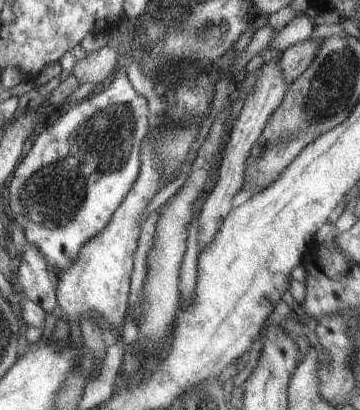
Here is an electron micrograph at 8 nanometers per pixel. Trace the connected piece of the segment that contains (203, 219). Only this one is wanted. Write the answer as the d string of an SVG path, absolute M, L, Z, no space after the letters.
M279 61L265 62L262 66L260 78L256 81L254 91L248 95L245 106L240 116L234 122L230 132L228 143L223 149L221 162L219 163L219 177L213 191L206 198L203 209L198 217L199 232L197 235L201 251L214 239L223 219L232 211L232 197L243 187L245 161L254 147L255 141L263 134L266 122L273 111L282 103L288 85L284 81L282 70L279 68Z

